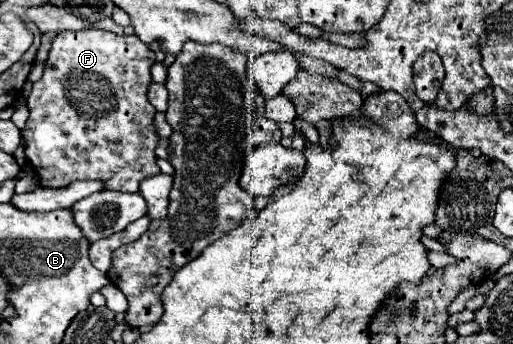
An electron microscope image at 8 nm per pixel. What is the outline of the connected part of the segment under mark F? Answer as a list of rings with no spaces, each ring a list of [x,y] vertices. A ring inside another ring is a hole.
[[[102,29],[62,31],[56,35],[44,75],[26,97],[30,117],[22,133],[26,139],[26,157],[38,173],[40,187],[60,189],[68,187],[72,181],[98,179],[104,181],[104,191],[136,193],[144,177],[160,173],[154,155],[158,143],[154,129],[156,109],[146,97],[148,85],[152,83],[150,67],[154,61],[156,57],[148,45],[134,35],[120,37]]]

